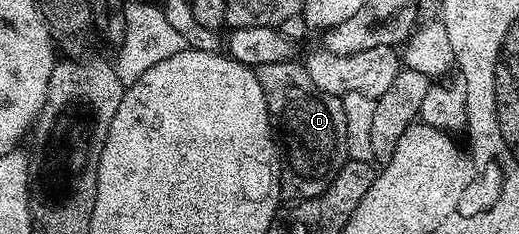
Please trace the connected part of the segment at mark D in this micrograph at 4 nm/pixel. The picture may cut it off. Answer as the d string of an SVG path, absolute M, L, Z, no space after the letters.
M296 59L266 63L255 70L262 95L266 95L268 119L278 138L280 192L293 202L322 195L349 160L346 147L346 115L341 98L319 89L307 68Z

